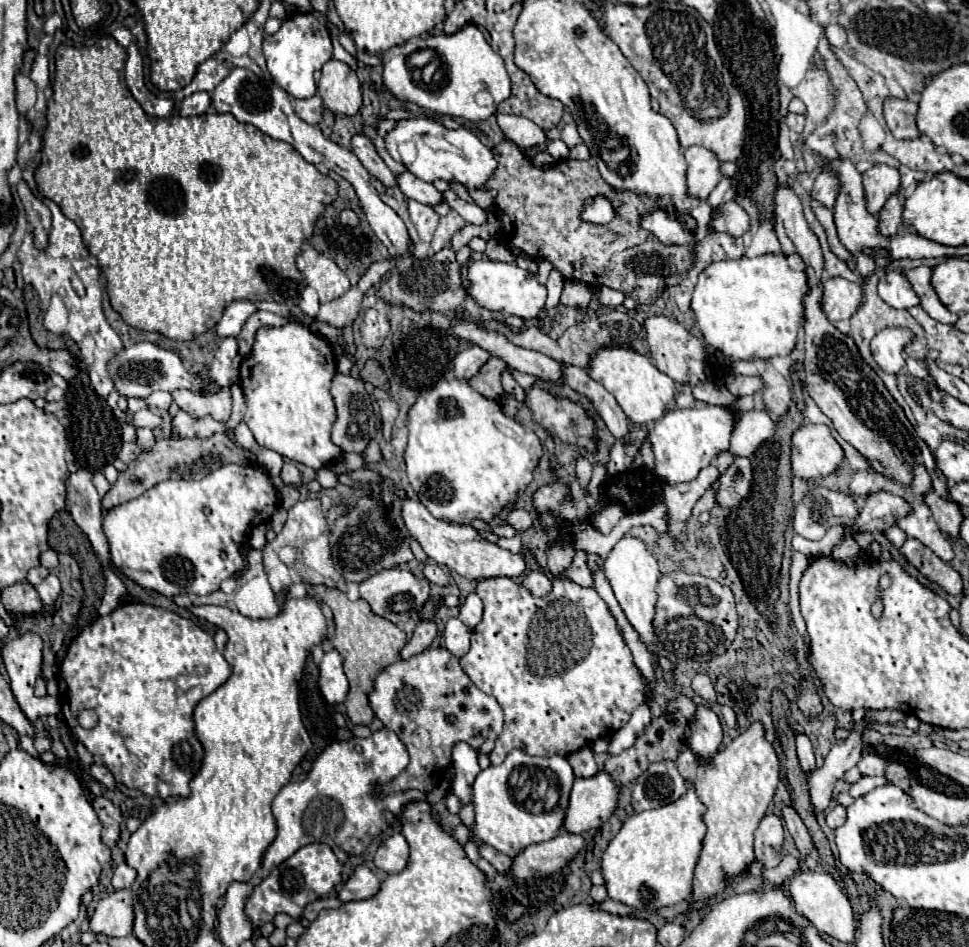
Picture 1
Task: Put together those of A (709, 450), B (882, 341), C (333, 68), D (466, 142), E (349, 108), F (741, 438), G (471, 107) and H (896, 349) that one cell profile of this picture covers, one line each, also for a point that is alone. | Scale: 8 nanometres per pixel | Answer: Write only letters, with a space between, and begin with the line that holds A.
A
B H
C E
D
F
G

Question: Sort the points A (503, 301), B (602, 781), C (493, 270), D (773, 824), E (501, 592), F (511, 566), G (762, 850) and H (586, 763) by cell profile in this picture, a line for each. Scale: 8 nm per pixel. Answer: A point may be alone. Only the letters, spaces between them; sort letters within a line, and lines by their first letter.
A C
B
D G
E
F
H

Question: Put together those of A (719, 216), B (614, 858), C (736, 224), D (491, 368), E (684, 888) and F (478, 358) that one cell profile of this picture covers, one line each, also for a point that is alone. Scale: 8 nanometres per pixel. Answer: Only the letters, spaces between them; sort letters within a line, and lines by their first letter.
A C
B E
D
F

